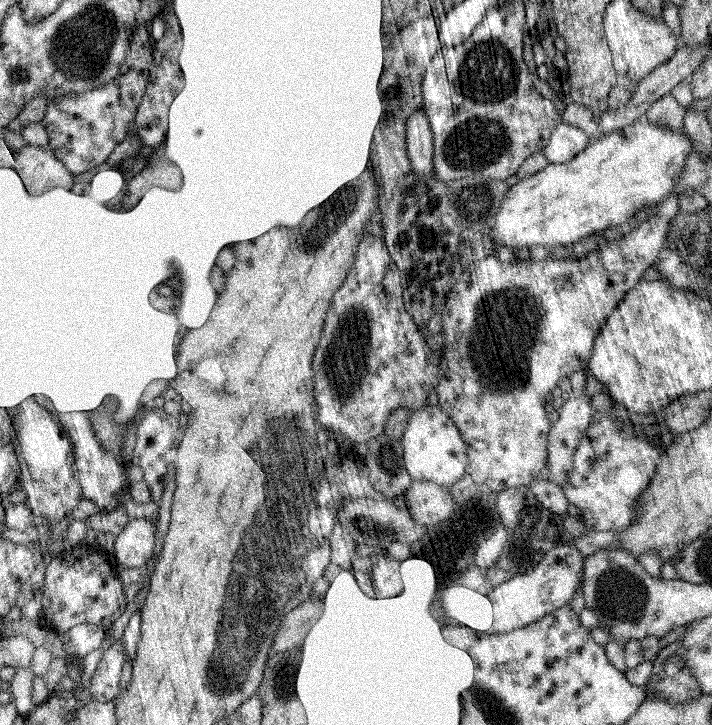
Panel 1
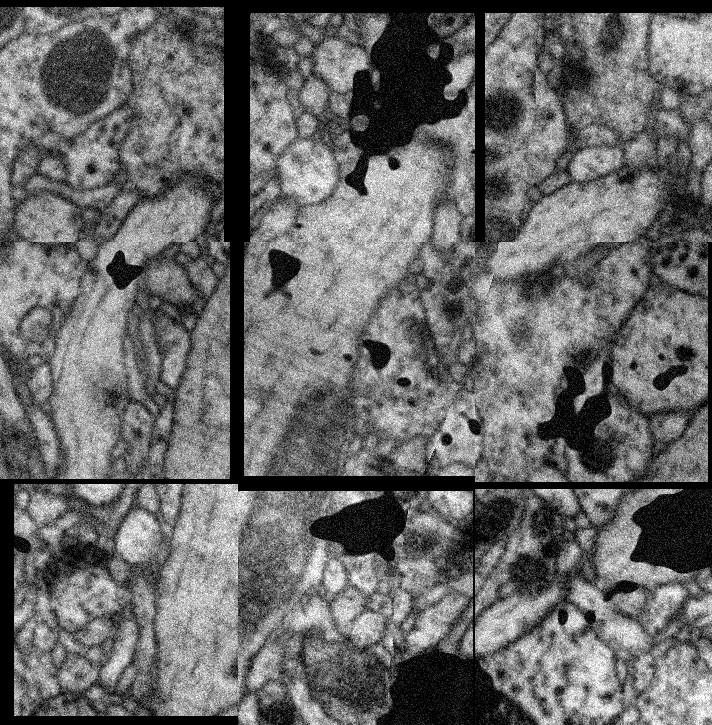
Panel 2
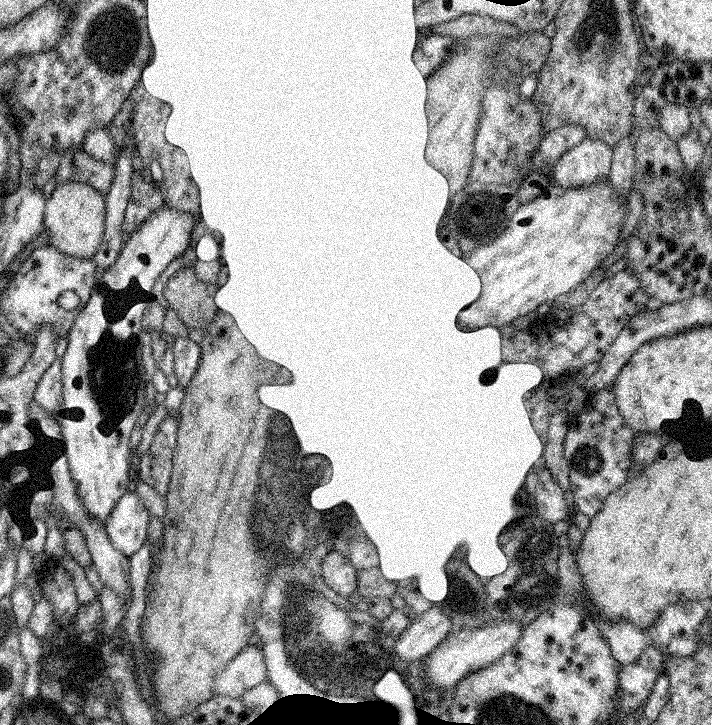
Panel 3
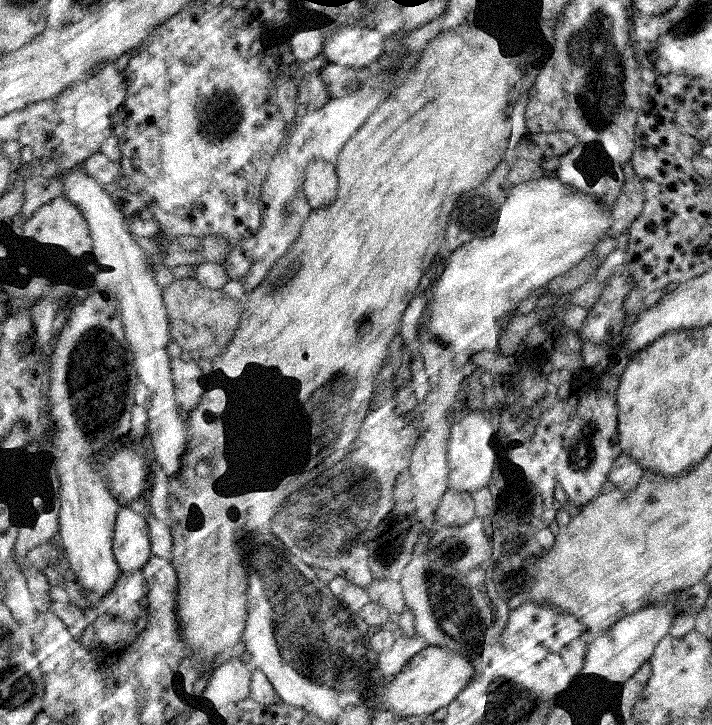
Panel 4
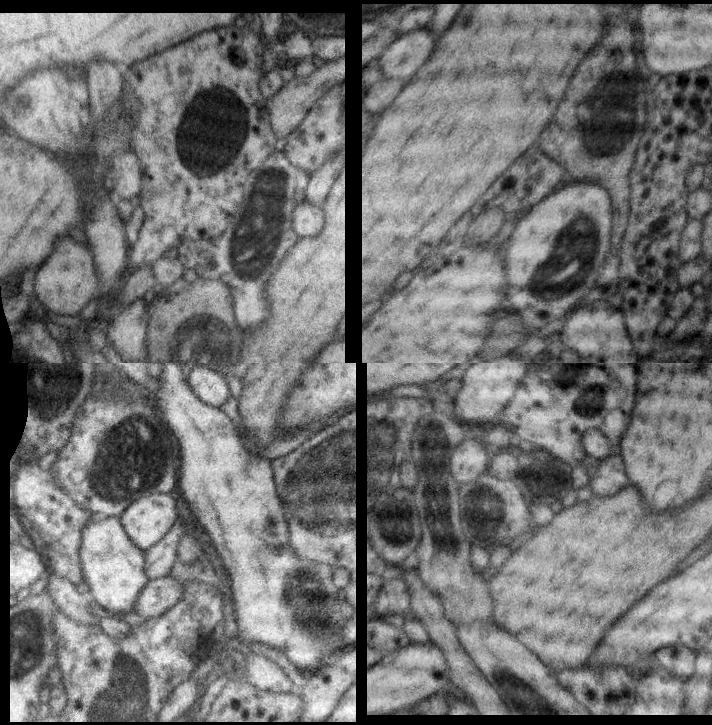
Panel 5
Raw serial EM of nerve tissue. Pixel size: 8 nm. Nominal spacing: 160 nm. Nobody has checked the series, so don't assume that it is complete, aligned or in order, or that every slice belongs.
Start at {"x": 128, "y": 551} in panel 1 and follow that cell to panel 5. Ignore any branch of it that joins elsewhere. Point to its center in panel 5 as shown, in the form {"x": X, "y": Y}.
{"x": 149, "y": 520}

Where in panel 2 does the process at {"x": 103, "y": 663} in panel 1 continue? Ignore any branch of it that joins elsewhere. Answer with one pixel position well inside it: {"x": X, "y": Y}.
{"x": 125, "y": 649}

